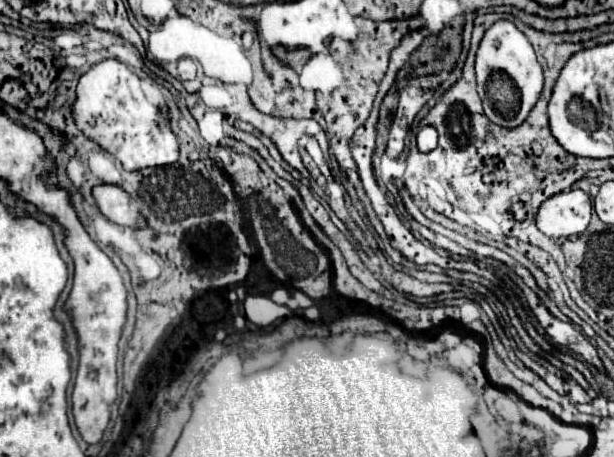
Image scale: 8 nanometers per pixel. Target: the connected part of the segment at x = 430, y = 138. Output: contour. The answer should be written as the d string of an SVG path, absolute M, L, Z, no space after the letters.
M424 126L420 132L418 132L418 148L422 152L430 152L432 148L436 148L436 140L438 140L438 134L432 126Z

